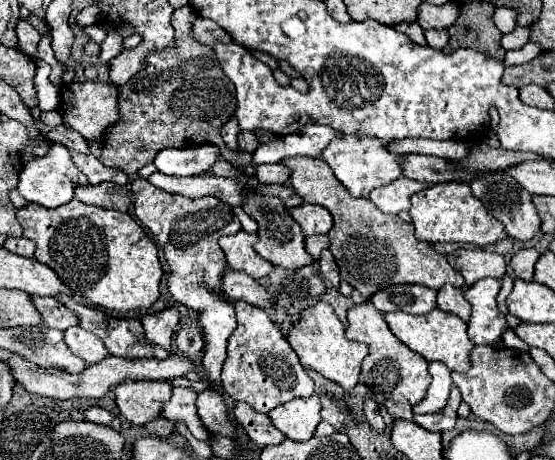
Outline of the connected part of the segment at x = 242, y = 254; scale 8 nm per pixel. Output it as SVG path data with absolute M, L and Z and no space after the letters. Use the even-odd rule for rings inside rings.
M240 231L236 235L222 237L218 243L220 243L222 251L224 251L228 267L232 267L236 271L244 271L252 279L258 281L258 279L266 277L274 269L274 265L254 251L256 241L258 241L256 233Z

